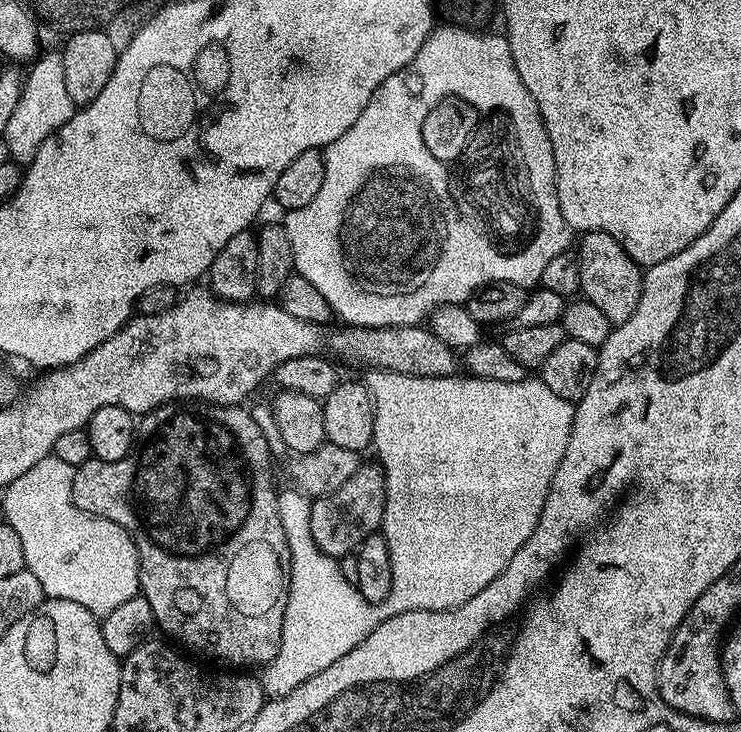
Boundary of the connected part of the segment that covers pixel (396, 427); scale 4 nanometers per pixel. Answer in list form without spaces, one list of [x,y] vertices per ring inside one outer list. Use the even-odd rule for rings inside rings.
[[[379,370],[371,373],[372,382],[372,405],[374,406],[374,434],[372,435],[371,447],[376,448],[375,459],[381,468],[384,469],[384,481],[386,482],[386,506],[384,507],[384,523],[382,525],[382,535],[388,554],[390,556],[390,594],[382,602],[372,603],[369,599],[363,598],[356,585],[347,582],[338,568],[338,560],[326,555],[315,542],[312,532],[310,532],[310,510],[312,509],[311,499],[296,488],[283,490],[277,495],[277,508],[279,510],[279,522],[282,524],[283,533],[286,534],[287,548],[291,554],[291,580],[288,583],[288,601],[284,611],[284,625],[282,626],[282,642],[278,646],[278,654],[270,663],[263,665],[262,673],[259,677],[261,687],[264,688],[264,695],[268,698],[285,696],[290,694],[306,678],[326,670],[326,666],[334,666],[342,654],[350,654],[354,646],[358,646],[374,632],[374,630],[386,622],[386,618],[392,618],[394,614],[403,612],[413,612],[414,610],[430,610],[431,612],[441,612],[462,606],[478,594],[478,590],[486,590],[502,570],[522,550],[526,538],[534,534],[538,526],[538,518],[542,514],[542,506],[548,497],[550,482],[562,462],[562,454],[566,454],[566,446],[570,442],[572,433],[572,423],[576,409],[573,401],[566,398],[558,398],[550,386],[546,386],[539,378],[525,378],[518,382],[494,382],[493,380],[478,380],[475,378],[463,378],[464,380],[454,380],[455,378],[425,378],[422,376],[403,376],[397,372],[382,372]]]

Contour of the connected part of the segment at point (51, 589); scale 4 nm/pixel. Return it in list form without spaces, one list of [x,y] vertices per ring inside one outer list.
[[[41,458],[22,478],[14,478],[3,489],[3,519],[22,540],[24,567],[38,578],[45,597],[78,602],[90,614],[103,618],[140,592],[140,556],[125,528],[80,509],[83,507],[72,496],[75,473],[62,458]]]

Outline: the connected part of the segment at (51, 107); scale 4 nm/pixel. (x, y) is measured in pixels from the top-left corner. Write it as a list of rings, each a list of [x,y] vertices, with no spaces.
[[[59,51],[43,53],[32,65],[31,72],[25,79],[18,100],[18,106],[2,133],[2,143],[7,155],[19,164],[27,164],[36,156],[42,142],[50,134],[59,130],[66,122],[70,122],[74,105],[70,93],[66,91],[66,74],[64,73],[64,57]]]

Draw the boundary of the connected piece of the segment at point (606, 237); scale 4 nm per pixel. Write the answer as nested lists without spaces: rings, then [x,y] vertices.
[[[586,232],[579,240],[580,292],[583,299],[594,302],[594,306],[598,306],[602,314],[606,314],[613,326],[626,322],[626,318],[634,314],[634,306],[638,306],[644,281],[641,265],[636,264],[634,258],[630,258],[630,254],[626,254],[626,250],[622,250],[622,246],[618,246],[618,242],[610,238],[610,234]]]

